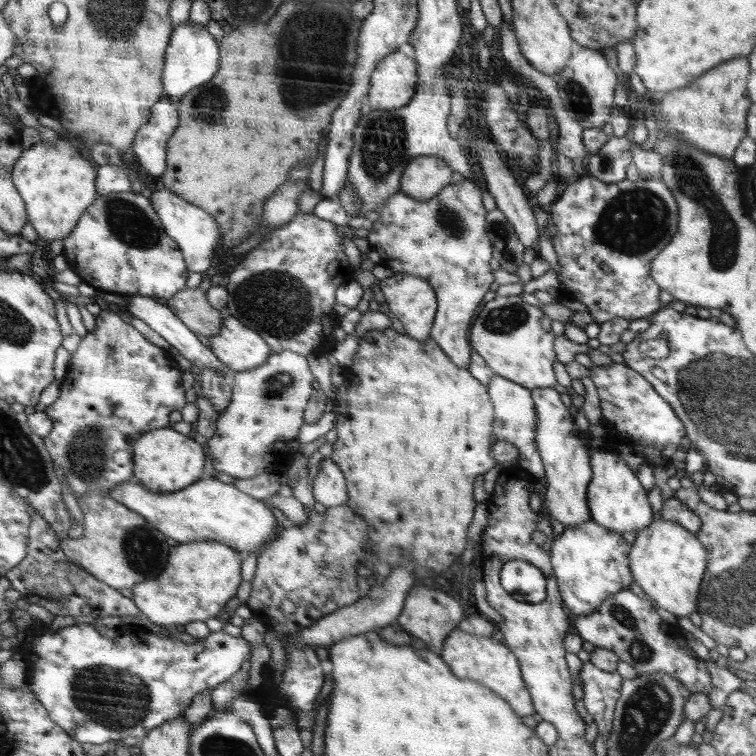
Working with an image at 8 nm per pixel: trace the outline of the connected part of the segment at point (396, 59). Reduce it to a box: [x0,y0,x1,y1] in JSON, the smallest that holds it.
[365,52,417,110]

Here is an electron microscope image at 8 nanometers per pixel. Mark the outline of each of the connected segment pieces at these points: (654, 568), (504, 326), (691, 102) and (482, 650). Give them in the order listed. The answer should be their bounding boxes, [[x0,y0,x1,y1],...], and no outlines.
[[630,519,708,617],[471,295,554,389],[656,57,753,160],[440,628,536,716]]

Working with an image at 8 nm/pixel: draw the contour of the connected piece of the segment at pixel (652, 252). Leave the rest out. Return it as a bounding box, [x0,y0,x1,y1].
[549,173,680,325]

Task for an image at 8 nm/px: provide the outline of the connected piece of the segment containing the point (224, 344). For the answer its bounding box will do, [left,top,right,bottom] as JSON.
[211,315,272,370]

